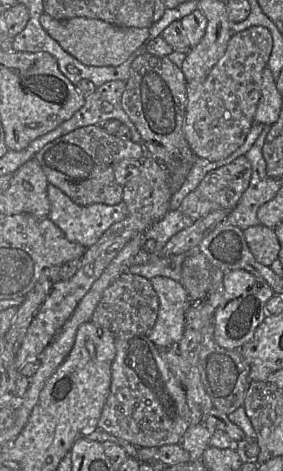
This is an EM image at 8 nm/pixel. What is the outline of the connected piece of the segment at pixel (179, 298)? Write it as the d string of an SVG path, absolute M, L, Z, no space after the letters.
M156 276L150 279L159 299L159 311L148 338L159 349L176 347L183 336L187 292L179 281Z

